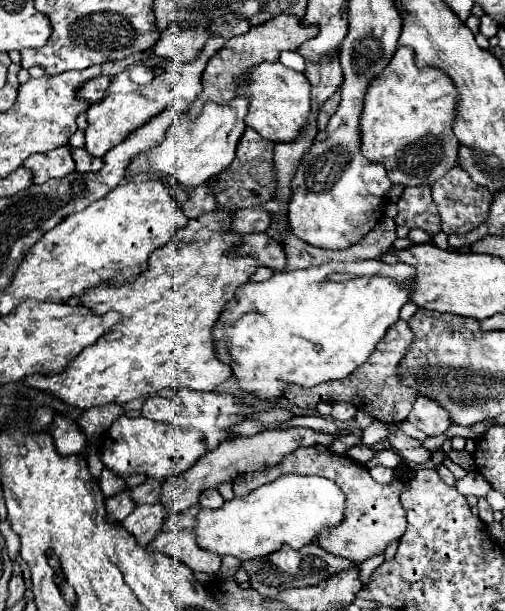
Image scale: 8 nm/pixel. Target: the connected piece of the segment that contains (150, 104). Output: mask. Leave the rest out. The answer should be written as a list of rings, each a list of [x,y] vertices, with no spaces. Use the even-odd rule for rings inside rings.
[[[210,36],[204,50],[200,52],[200,56],[194,62],[188,62],[188,64],[182,64],[182,66],[176,66],[174,62],[160,58],[156,54],[148,56],[142,64],[148,66],[154,72],[154,78],[152,78],[150,84],[144,84],[144,86],[132,82],[128,70],[116,74],[110,82],[110,88],[106,90],[106,98],[96,102],[94,106],[90,106],[88,112],[86,112],[88,114],[88,128],[84,132],[86,134],[84,150],[94,158],[102,158],[110,148],[120,144],[130,132],[134,132],[136,128],[146,124],[154,114],[158,114],[160,110],[170,106],[170,102],[174,102],[178,98],[186,100],[186,104],[194,102],[194,98],[202,92],[200,74],[204,72],[208,58],[214,56],[222,46],[224,46],[224,38]]]

